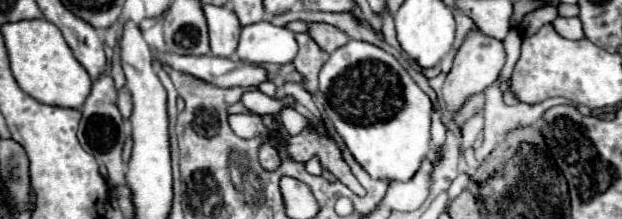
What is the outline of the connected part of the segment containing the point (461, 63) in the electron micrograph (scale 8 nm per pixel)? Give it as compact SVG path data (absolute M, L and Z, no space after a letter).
M471 30L467 34L465 42L461 44L461 48L457 50L453 68L451 68L451 72L447 74L447 78L443 82L443 102L445 102L445 108L451 114L457 114L471 96L481 94L485 88L489 88L499 78L499 72L501 72L503 64L505 64L503 42L495 40L495 38L489 38L489 36L481 34L479 30Z

